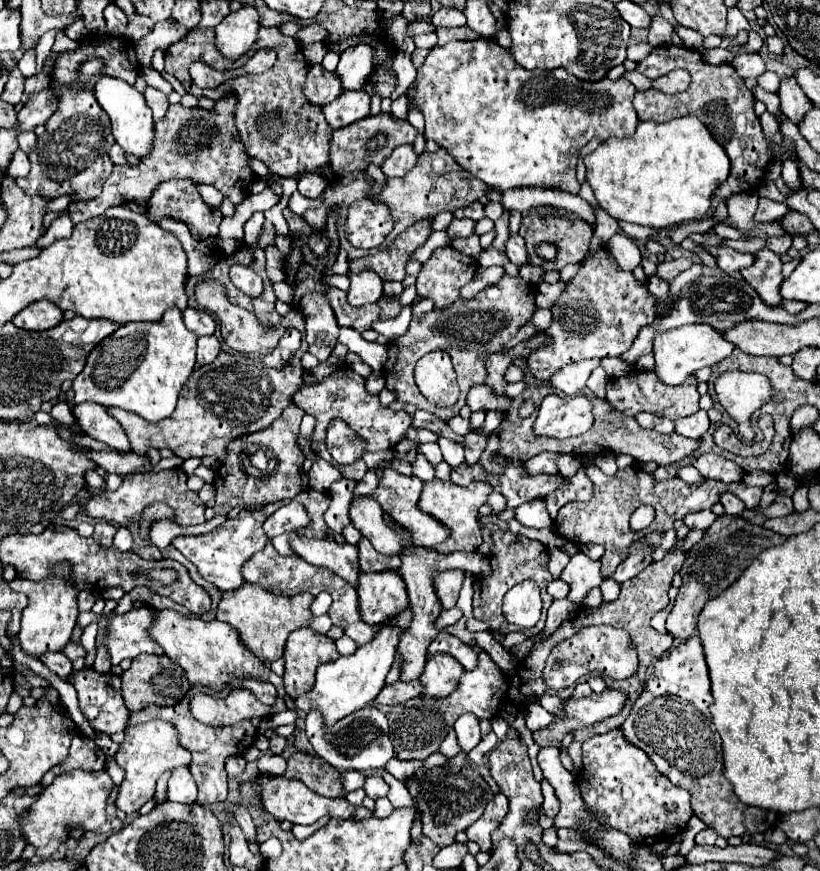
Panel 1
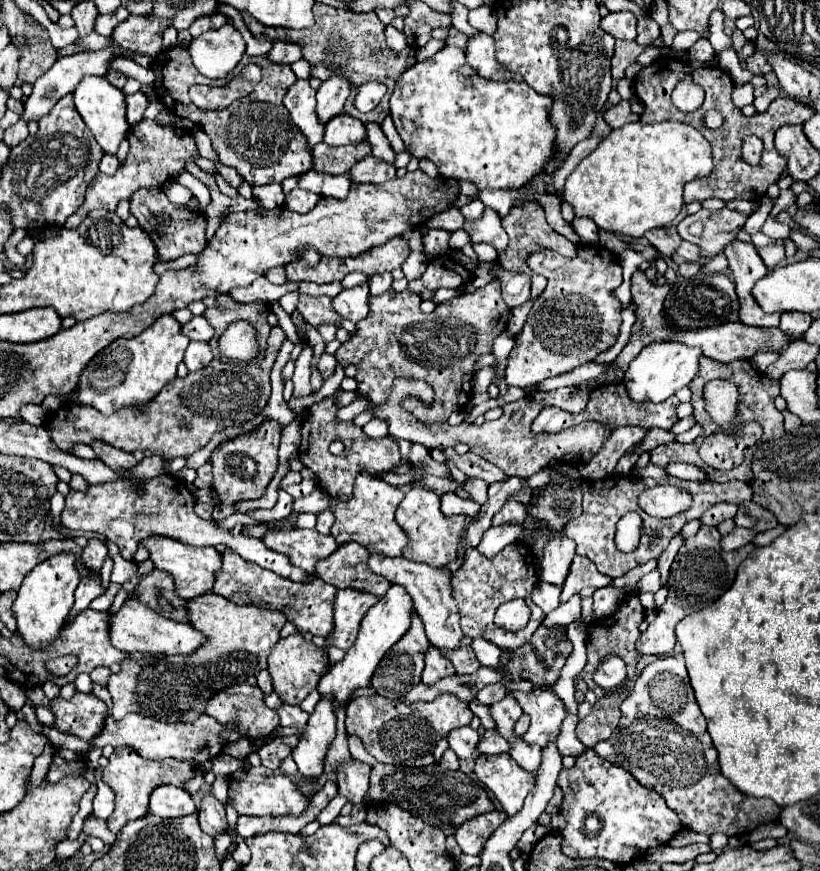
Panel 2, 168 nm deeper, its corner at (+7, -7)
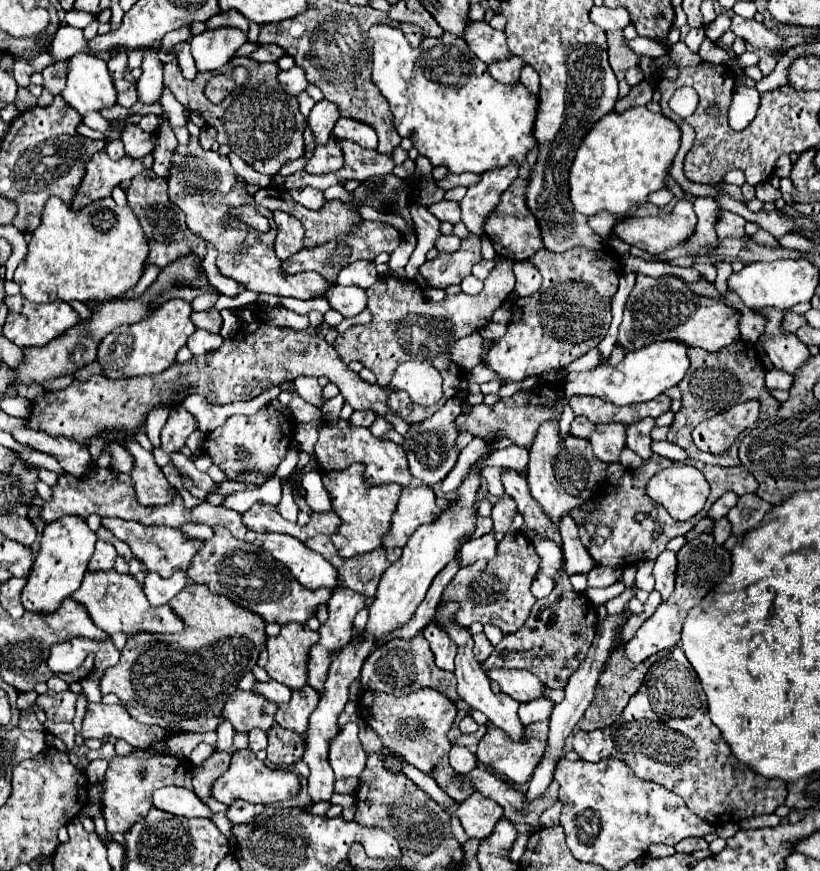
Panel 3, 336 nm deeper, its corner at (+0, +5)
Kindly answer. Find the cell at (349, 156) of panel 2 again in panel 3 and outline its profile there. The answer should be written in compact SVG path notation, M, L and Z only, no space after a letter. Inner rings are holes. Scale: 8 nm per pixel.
M329 140L325 146L317 146L313 156L309 158L305 172L309 174L325 174L337 172L343 166L343 152L335 140Z

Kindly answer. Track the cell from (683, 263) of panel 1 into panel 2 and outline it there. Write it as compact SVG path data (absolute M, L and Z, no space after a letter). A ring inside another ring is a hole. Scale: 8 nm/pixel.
M722 208L718 212L700 210L700 212L690 214L684 220L680 220L676 226L680 236L684 240L696 242L702 248L702 260L680 264L678 274L684 278L698 274L700 266L710 262L720 252L720 248L724 248L736 240L736 234L742 230L746 218L748 216L744 216L740 212Z

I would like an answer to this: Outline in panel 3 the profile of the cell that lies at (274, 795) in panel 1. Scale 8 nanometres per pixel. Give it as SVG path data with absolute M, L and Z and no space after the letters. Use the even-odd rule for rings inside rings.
M241 750L233 754L229 770L217 778L211 786L211 796L223 804L231 804L235 800L245 800L251 804L273 804L281 800L289 800L299 792L299 778L285 770L273 770L265 762L259 762L251 750Z

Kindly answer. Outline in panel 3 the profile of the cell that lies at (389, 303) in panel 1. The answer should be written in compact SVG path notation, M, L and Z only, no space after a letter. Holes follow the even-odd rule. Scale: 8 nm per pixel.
M501 258L501 262L487 276L485 288L481 294L467 296L461 292L455 296L445 296L441 302L433 302L425 298L425 292L415 282L399 280L393 276L379 278L367 290L367 296L369 296L367 304L369 304L369 310L373 312L373 320L365 326L353 326L343 334L339 334L335 340L335 350L339 352L343 364L349 364L349 358L355 358L363 362L365 368L373 370L377 376L377 384L387 388L387 394L389 394L387 406L391 408L391 412L395 412L399 418L403 418L409 424L417 424L429 418L443 402L455 396L457 384L461 380L461 370L457 368L457 364L453 364L453 360L449 358L449 352L459 338L469 336L475 330L481 330L487 322L491 322L493 312L501 306L507 294L513 292L515 274L511 266L513 262L509 262L509 258ZM407 360L427 360L439 370L443 378L443 398L437 406L425 408L425 406L413 404L405 392L389 388L395 368Z

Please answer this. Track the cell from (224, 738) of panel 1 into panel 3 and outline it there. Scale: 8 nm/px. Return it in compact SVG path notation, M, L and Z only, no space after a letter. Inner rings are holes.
M103 702L87 704L81 736L103 738L105 734L121 738L135 748L147 748L153 742L171 736L171 732L165 732L159 726L139 724L121 706L107 706Z

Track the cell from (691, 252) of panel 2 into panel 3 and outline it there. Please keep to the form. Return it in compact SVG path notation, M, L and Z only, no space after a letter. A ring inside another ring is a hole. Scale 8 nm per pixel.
M679 200L671 214L655 218L623 218L613 226L611 234L629 246L637 246L649 254L659 254L687 240L691 234L691 222L695 222L693 204L689 200Z

